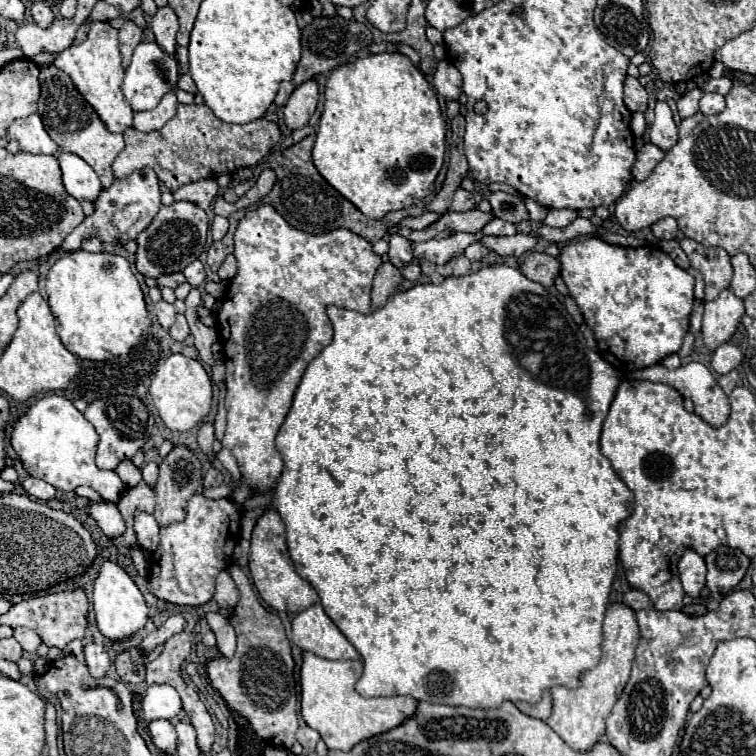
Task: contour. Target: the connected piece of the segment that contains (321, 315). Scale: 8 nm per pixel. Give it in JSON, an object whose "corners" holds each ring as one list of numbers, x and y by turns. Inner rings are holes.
{"corners":[[262,204,248,210,238,222,234,232,234,256,238,272,228,286,226,298,216,314,220,324,220,338,226,364,226,432,222,446,228,448,240,466,244,482,254,488,256,494,266,494,276,486,282,474,282,458,274,446,276,434,292,406,294,392,302,380,306,366,320,354,324,346,332,342,332,324,326,316,326,308,336,304,338,308,370,312,372,278,382,264,382,258,374,254,372,244,348,228,336,228,324,234,310,234,290,226,270,204]]}

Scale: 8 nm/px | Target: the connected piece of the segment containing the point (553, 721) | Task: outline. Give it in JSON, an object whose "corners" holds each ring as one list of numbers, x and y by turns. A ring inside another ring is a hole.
{"corners":[[614,602,606,610,604,620,604,640,602,640,602,658,596,668,584,672,580,676,578,688,566,688,566,686,554,686,552,698,554,698,554,712,548,718,548,726,574,750,590,750,594,742,600,740,604,734,606,718,620,698,632,670,634,662,634,650,640,642,640,626,636,620,636,614,630,606,622,602]]}

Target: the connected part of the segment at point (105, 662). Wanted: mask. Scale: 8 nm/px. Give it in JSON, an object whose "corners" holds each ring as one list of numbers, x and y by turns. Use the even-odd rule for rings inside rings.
{"corners":[[88,642,84,646,84,654,86,654,86,666,90,670,90,674,94,678,104,678,112,660,108,656,108,652,104,650,104,646,96,644,96,642]]}

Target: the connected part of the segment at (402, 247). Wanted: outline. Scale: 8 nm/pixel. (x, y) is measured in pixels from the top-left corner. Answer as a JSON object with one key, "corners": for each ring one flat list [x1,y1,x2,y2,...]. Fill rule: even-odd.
{"corners":[[390,236,390,250,388,250,388,256,390,256,390,262,396,266,396,268,404,268,406,264,412,262,412,246,410,242,404,238,404,236]]}

